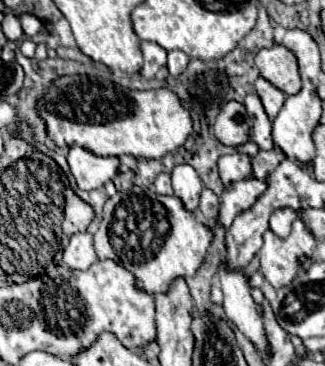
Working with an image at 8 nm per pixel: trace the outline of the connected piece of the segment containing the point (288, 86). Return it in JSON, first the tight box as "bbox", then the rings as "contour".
{"bbox":[255,45,301,95],"contour":[[[271,45],[261,49],[255,55],[255,65],[261,71],[261,77],[271,81],[277,89],[281,89],[287,95],[301,91],[301,79],[297,71],[297,59],[295,55],[285,49],[283,45]]]}

